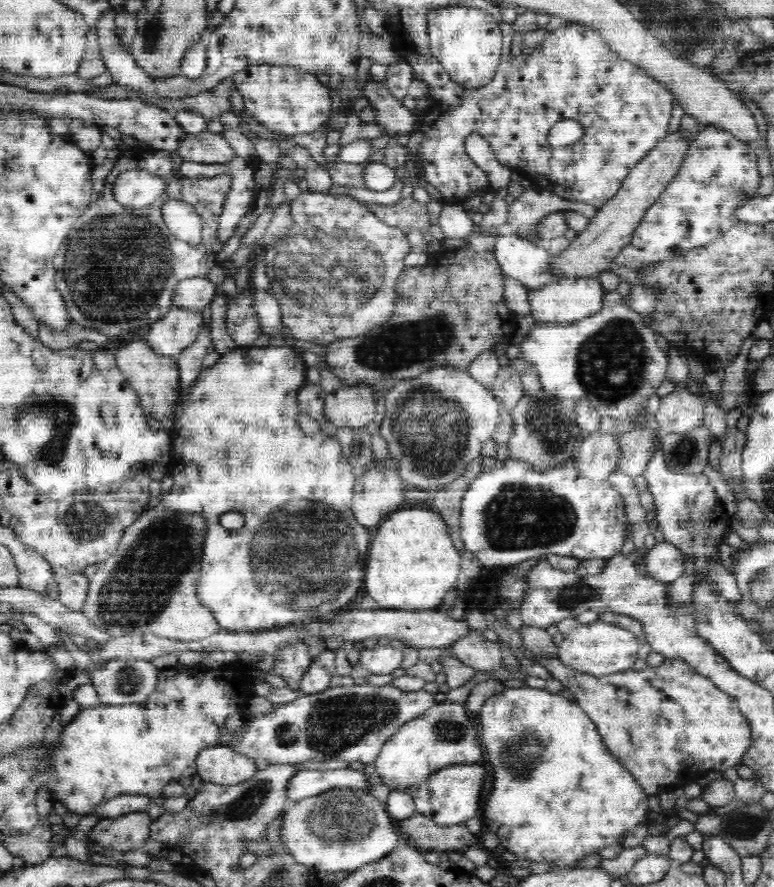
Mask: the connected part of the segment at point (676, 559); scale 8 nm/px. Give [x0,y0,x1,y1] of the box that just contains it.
[645,542,684,583]

